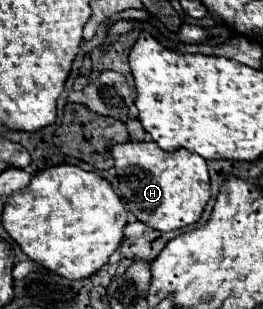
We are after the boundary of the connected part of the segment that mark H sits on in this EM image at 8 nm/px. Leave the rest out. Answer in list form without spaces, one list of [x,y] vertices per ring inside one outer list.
[[[125,142],[111,148],[115,168],[119,176],[119,196],[127,204],[127,210],[147,226],[171,232],[193,224],[201,218],[201,212],[211,198],[207,160],[191,154],[185,148],[167,152],[157,142]]]

